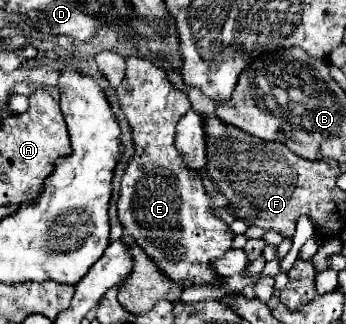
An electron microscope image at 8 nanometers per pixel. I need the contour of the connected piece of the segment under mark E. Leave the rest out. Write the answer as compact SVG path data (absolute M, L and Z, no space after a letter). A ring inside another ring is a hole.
M140 57L126 59L126 77L122 85L116 89L116 95L132 127L132 135L136 143L134 159L128 163L128 169L122 177L122 189L120 189L120 199L118 199L120 223L172 281L184 287L206 285L206 283L216 285L218 277L210 269L210 261L222 257L230 249L232 235L228 233L228 227L216 215L212 215L210 195L202 187L202 177L200 177L202 173L186 169L182 155L174 147L176 123L190 109L188 97L172 89L168 75L162 67L156 67L154 63L140 59Z

